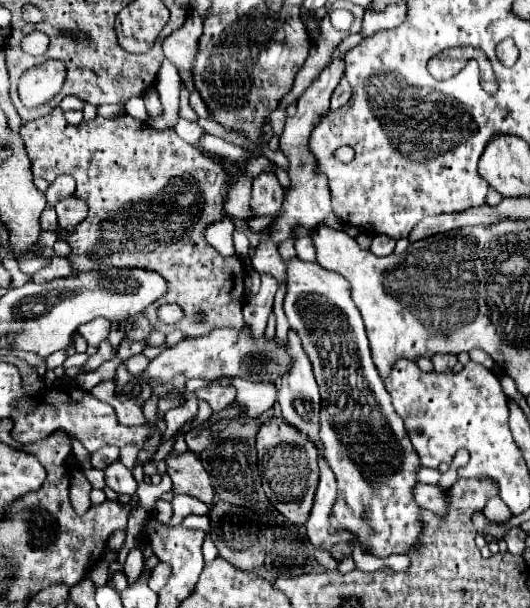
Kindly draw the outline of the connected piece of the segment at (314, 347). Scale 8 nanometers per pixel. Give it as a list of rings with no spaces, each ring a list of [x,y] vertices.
[[[291,259],[289,265],[287,265],[287,295],[285,295],[285,315],[289,319],[289,325],[291,329],[301,337],[301,345],[305,349],[305,353],[309,355],[309,361],[313,365],[313,371],[315,371],[315,379],[317,379],[317,385],[319,385],[319,391],[321,391],[321,441],[323,441],[323,453],[327,457],[327,463],[331,465],[335,477],[337,477],[337,487],[339,487],[339,493],[337,493],[337,501],[333,505],[333,517],[337,519],[337,523],[349,531],[353,535],[353,539],[349,541],[349,545],[353,547],[355,543],[361,545],[363,553],[369,553],[373,557],[379,557],[379,559],[387,559],[391,555],[407,555],[411,553],[417,545],[419,545],[419,537],[421,537],[421,531],[423,531],[423,521],[419,519],[419,511],[421,507],[417,505],[415,497],[413,497],[413,489],[415,485],[419,483],[417,481],[417,471],[423,467],[421,461],[419,461],[419,455],[415,453],[415,449],[411,449],[411,441],[407,437],[407,431],[403,427],[403,421],[397,417],[393,405],[391,405],[391,397],[373,365],[373,359],[371,359],[371,351],[369,351],[369,341],[367,341],[367,335],[365,335],[365,327],[363,327],[363,319],[361,319],[361,313],[359,309],[355,307],[353,299],[351,299],[351,293],[349,293],[349,283],[339,277],[339,273],[333,273],[333,271],[327,271],[327,269],[321,269],[317,263],[305,263],[305,261],[299,261],[299,259]]]

